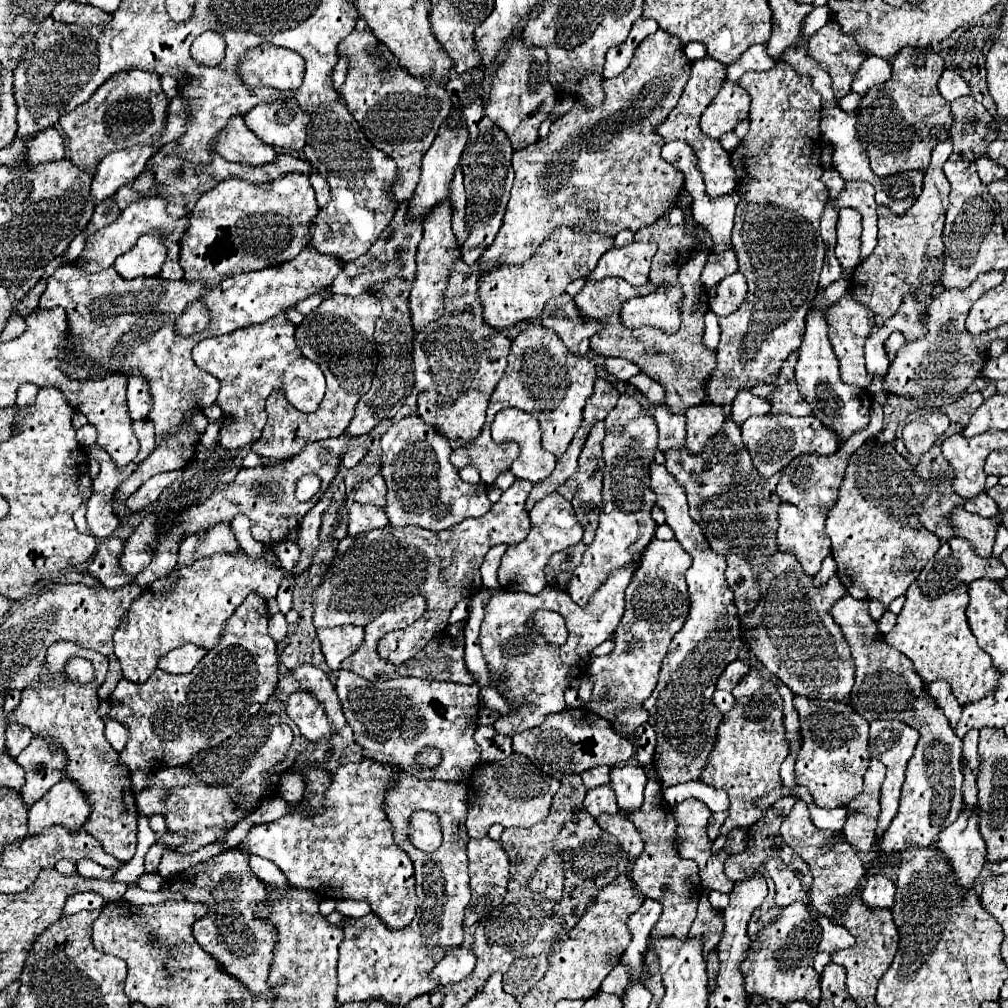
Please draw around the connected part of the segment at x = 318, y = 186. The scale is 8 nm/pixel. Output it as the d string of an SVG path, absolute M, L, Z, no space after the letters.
M312 173L312 177L310 177L310 183L312 183L314 191L316 191L318 207L320 207L320 209L322 209L322 207L326 207L326 205L328 205L328 201L330 201L330 189L328 189L328 183L326 183L326 179L324 179L320 173Z

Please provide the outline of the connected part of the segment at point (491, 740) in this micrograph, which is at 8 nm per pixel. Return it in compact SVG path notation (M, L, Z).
M479 725L474 733L474 740L480 745L481 763L488 763L506 759L512 753L512 738L508 735L500 735L496 733L496 729L492 726Z

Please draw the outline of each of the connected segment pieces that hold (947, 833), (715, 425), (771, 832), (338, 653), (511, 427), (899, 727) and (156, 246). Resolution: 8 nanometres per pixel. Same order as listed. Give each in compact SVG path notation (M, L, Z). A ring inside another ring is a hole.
M966 807L960 817L938 835L936 849L952 865L962 895L974 885L986 863L986 845L978 831L978 809Z
M698 405L686 413L686 449L694 455L702 453L706 443L718 433L724 423L724 411L718 405Z
M780 799L780 801L776 801L776 803L764 813L764 817L760 817L754 825L748 827L748 833L750 833L750 845L746 847L744 853L732 855L732 857L726 861L726 875L728 875L732 881L740 881L740 879L744 877L744 871L752 871L752 867L760 867L760 865L766 863L768 859L778 857L778 859L782 859L782 861L798 875L798 879L802 881L802 887L804 887L806 891L810 891L812 877L810 877L808 865L804 863L802 857L796 855L796 851L794 851L792 847L788 847L788 845L782 841L782 837L780 837L780 833L778 833L778 831L780 831L780 825L782 825L784 817L790 813L794 801L796 801L796 799Z
M356 625L318 629L318 639L322 643L322 653L324 653L326 665L332 671L338 671L340 663L360 647L360 643L364 639L364 629L356 627Z
M512 407L500 411L492 421L491 436L495 442L516 442L520 445L520 457L510 467L512 473L518 479L528 479L532 483L538 483L554 471L556 457L552 453L548 453L546 449L542 449L542 445L540 445L540 427L538 427L538 421L530 413L524 413L524 411L512 409Z
M872 721L870 723L870 743L868 743L868 751L870 757L882 761L886 765L886 781L882 783L882 799L880 799L880 811L878 817L878 837L882 837L882 833L888 829L890 821L894 819L896 811L898 811L898 799L900 799L900 789L904 783L904 769L908 765L908 759L914 753L914 747L918 743L918 731L900 723L900 721Z
M148 233L138 239L134 249L118 257L114 269L124 279L158 277L164 259L166 259L166 247L162 243L162 237L158 233Z

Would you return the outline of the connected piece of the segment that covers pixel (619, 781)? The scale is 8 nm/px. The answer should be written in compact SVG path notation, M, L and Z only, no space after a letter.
M624 765L612 767L610 771L610 787L616 793L616 801L620 809L634 811L644 801L644 785L648 777L642 765Z

